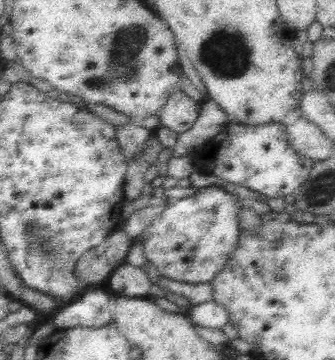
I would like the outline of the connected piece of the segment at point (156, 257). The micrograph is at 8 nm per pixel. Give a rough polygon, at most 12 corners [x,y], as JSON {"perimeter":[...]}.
{"perimeter":[[221,185],[169,202],[139,237],[173,282],[213,281],[250,203]]}

